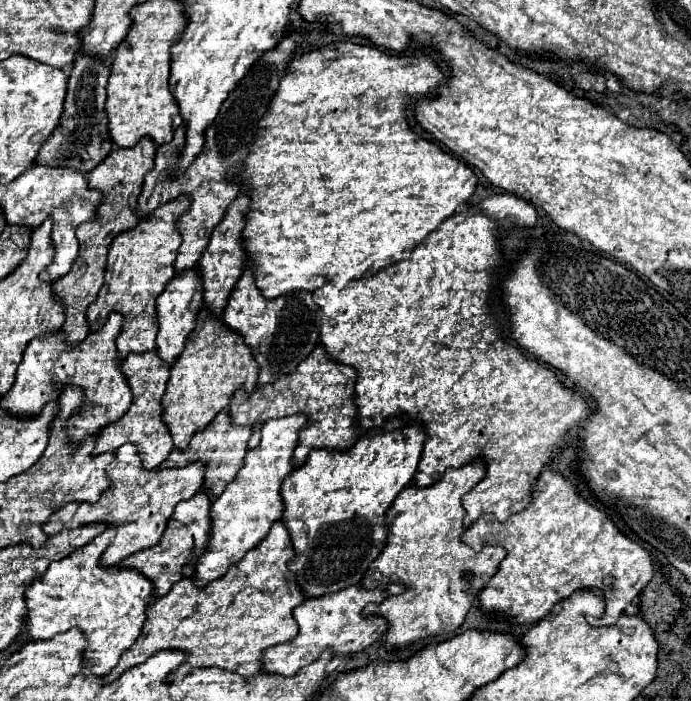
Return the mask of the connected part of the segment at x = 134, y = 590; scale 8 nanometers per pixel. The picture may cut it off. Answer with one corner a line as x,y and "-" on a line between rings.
108,525
88,545
72,551
66,559
50,563
46,573
26,591
26,637
50,639
72,627
80,627
88,647
84,651
86,671
92,675
108,675
120,655
134,645
146,621
146,609
154,603
154,583
134,567
104,567
100,557
116,535
116,527

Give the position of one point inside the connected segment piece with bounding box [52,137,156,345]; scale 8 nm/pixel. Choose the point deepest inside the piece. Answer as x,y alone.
120,176

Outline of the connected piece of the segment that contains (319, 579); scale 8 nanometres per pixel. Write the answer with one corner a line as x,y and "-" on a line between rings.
408,423
396,431
370,429
358,437
356,443
344,451
314,449
308,459
294,469
282,483
282,499
286,503
282,521
292,537
296,557
290,563
290,571
298,575
298,583
306,597
320,597
326,593
340,591
348,585
356,585
366,575
370,563
386,547
388,525
386,511
392,507
398,493
410,485
420,463
420,453
426,441
422,423

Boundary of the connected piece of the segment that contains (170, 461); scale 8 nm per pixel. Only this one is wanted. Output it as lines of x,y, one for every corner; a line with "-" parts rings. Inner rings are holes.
222,411
218,417
214,417
214,421
206,429
198,431
192,437
186,449
174,449
160,467
186,467
192,461
204,461
206,463
204,489
208,489
212,497
218,497
226,489
226,485
234,479
234,475
242,469
244,455
246,455
246,443
252,433
254,433
252,425
236,425
230,419
230,413

